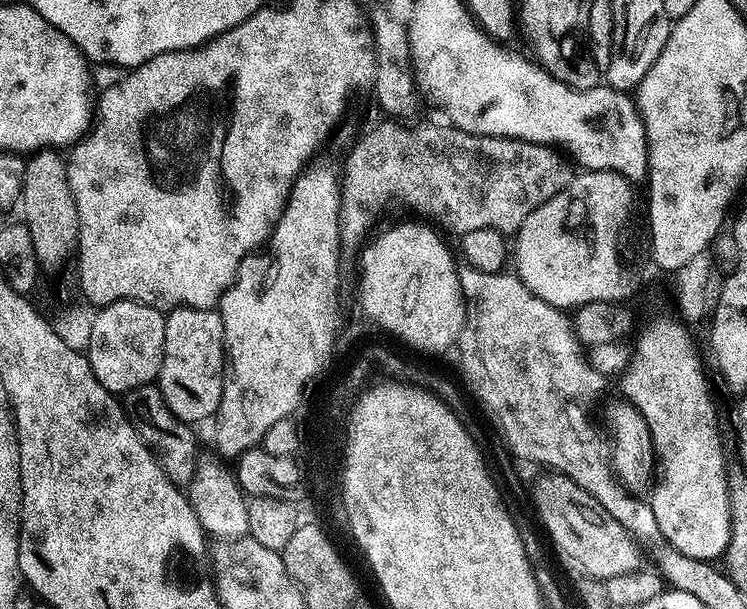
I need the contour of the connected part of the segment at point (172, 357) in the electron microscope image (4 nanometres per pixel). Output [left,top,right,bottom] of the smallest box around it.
[158,308,225,426]

